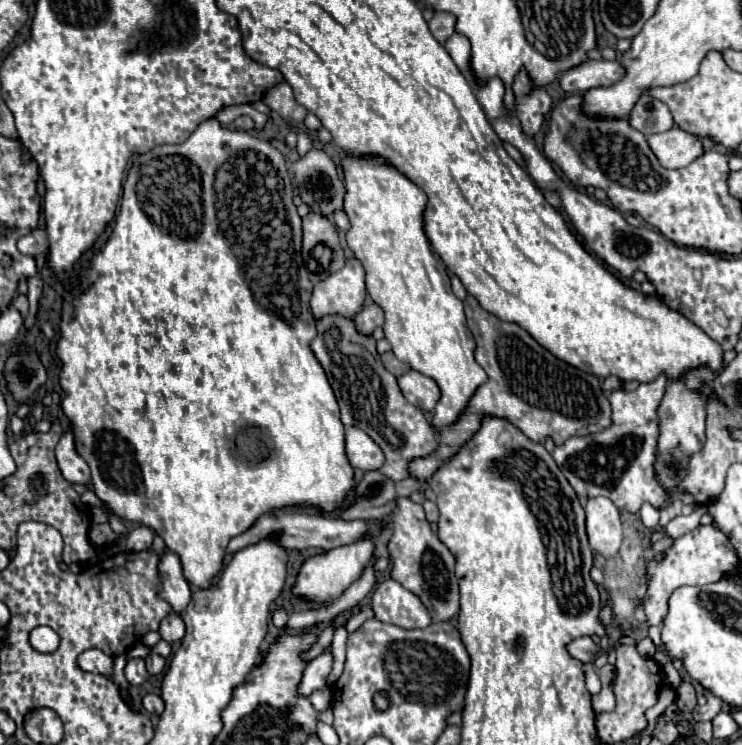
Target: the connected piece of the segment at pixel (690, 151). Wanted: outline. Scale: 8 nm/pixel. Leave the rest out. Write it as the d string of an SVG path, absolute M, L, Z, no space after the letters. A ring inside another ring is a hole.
M672 127L664 133L656 133L648 137L648 143L652 147L652 151L656 153L656 157L660 159L660 163L666 169L680 169L690 165L696 157L700 157L704 153L702 141L700 137L680 129L680 127Z

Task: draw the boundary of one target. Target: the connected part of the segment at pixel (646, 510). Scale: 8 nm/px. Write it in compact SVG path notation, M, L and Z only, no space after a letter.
M644 503L642 505L642 509L640 509L640 517L642 517L642 523L646 525L646 527L650 527L650 529L654 529L654 527L658 527L658 517L660 513L658 513L658 509L656 507L652 507L650 503Z

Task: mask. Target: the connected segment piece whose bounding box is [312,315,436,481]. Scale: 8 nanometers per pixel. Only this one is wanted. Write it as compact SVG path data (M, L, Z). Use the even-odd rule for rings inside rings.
M336 315L316 321L316 327L318 335L312 341L312 351L324 367L334 389L344 427L360 427L376 441L376 445L386 455L386 461L380 467L386 477L394 481L406 479L408 461L412 457L428 455L436 449L436 431L426 421L424 413L404 399L396 377L382 367L380 355L376 353L374 337L364 337L356 333L350 319ZM354 337L358 343L354 343Z

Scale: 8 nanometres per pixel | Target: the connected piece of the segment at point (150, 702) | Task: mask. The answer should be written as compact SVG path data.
M146 695L146 697L142 699L142 703L144 703L144 709L146 709L148 713L162 715L162 711L164 711L164 701L162 701L160 695Z

